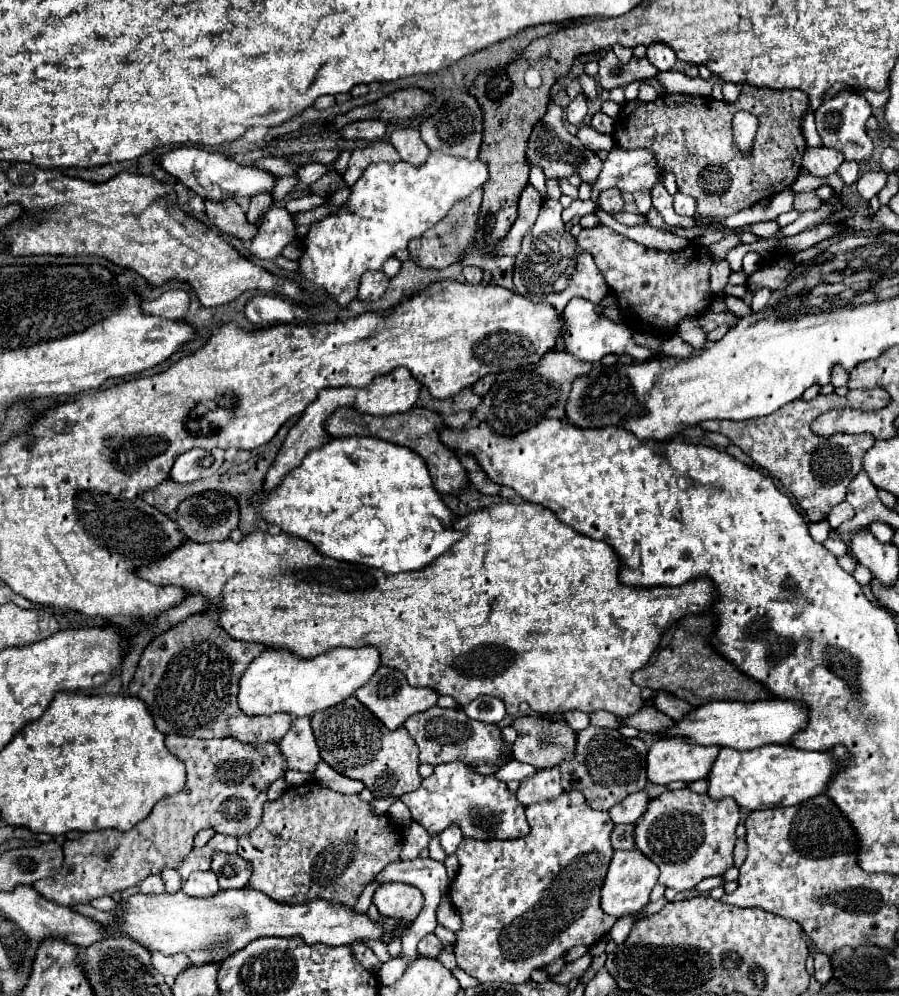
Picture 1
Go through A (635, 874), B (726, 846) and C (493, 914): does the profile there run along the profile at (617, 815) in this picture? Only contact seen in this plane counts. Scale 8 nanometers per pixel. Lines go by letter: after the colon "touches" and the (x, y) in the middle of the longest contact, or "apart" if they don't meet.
A: apart
B: touches (643, 811)
C: touches (610, 818)

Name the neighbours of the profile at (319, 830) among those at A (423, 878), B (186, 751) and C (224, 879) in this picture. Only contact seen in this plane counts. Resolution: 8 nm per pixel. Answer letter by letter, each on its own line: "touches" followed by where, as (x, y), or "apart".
A: touches (386, 866)
B: touches (259, 821)
C: touches (250, 863)

